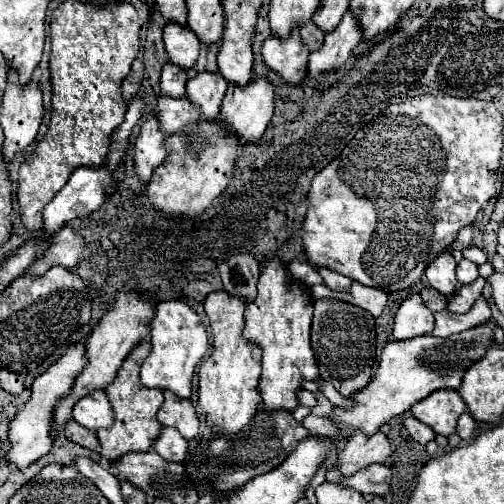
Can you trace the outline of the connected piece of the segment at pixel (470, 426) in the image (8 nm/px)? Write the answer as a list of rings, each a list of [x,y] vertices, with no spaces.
[[[463,412],[463,414],[459,416],[459,422],[457,422],[457,430],[455,430],[455,434],[457,434],[463,442],[467,442],[467,440],[473,436],[473,432],[475,432],[475,420],[471,418],[469,412]]]

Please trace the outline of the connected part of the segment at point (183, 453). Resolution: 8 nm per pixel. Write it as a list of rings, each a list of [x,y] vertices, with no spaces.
[[[163,428],[153,450],[167,462],[185,462],[189,456],[189,442],[175,428]]]

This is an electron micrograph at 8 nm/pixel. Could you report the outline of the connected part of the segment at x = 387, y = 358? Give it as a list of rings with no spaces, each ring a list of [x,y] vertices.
[[[485,322],[475,328],[469,328],[461,334],[453,334],[449,338],[435,338],[431,334],[411,338],[411,340],[395,340],[385,344],[381,362],[377,368],[377,376],[369,382],[367,388],[355,394],[355,406],[343,408],[335,406],[335,424],[339,432],[335,438],[341,438],[341,428],[347,426],[353,432],[365,432],[373,434],[377,432],[385,422],[389,422],[393,416],[399,416],[411,406],[423,398],[427,398],[431,392],[441,388],[453,388],[457,390],[461,386],[463,374],[467,372],[469,364],[481,360],[487,350],[495,344],[495,322]]]

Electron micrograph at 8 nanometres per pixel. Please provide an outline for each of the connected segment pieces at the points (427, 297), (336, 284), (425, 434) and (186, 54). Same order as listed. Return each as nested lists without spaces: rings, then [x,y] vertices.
[[[425,286],[421,290],[421,298],[425,302],[425,306],[431,310],[431,312],[441,312],[447,308],[447,298],[443,294],[439,294],[435,288],[431,286]]]
[[[319,268],[317,270],[321,276],[323,276],[323,280],[325,280],[325,284],[331,288],[331,290],[337,290],[337,292],[347,292],[349,288],[351,288],[351,278],[347,278],[347,276],[343,276],[343,274],[337,274],[337,272],[333,272],[333,270],[327,270],[327,268]]]
[[[405,416],[405,428],[409,430],[409,434],[419,444],[427,444],[427,442],[431,442],[435,438],[435,432],[429,426],[425,426],[423,422],[419,422],[417,418],[413,418],[413,416]]]
[[[167,22],[163,30],[163,42],[169,62],[181,66],[185,72],[191,72],[197,62],[197,54],[201,46],[197,36],[189,28],[183,28],[175,22]]]

